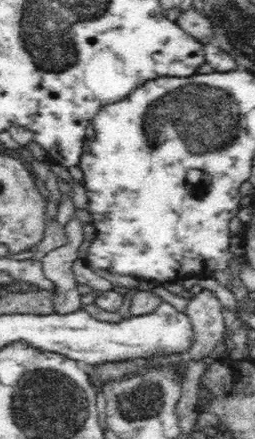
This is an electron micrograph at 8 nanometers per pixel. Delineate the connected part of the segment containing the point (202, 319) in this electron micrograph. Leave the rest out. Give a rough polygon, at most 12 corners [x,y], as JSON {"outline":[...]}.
{"outline":[[209,290],[189,299],[193,361],[208,362],[226,327]]}

